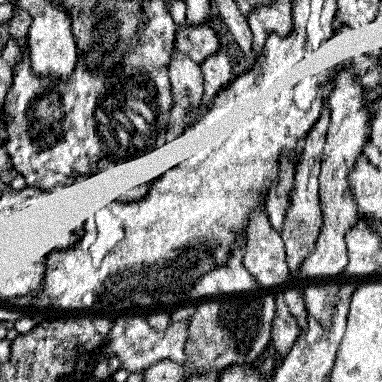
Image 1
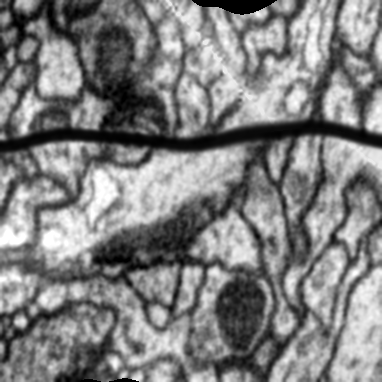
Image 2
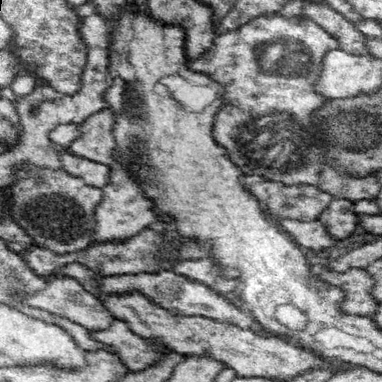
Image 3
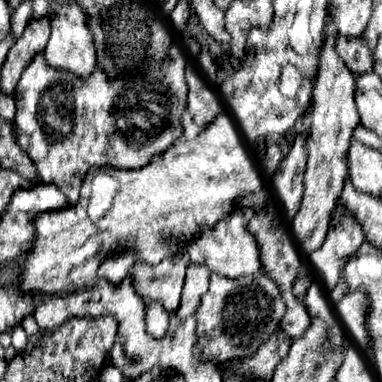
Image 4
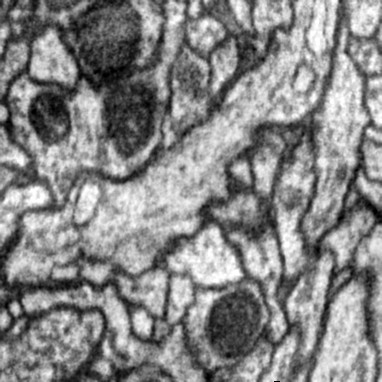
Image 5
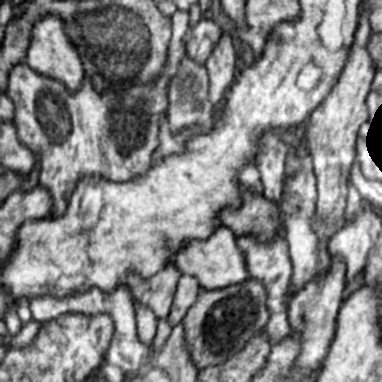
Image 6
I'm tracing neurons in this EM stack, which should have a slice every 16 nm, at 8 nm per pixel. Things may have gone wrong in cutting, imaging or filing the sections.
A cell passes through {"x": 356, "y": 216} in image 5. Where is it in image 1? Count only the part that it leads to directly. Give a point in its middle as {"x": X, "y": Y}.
{"x": 366, "y": 256}

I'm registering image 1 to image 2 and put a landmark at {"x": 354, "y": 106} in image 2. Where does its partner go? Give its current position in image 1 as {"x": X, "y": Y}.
{"x": 361, "y": 104}

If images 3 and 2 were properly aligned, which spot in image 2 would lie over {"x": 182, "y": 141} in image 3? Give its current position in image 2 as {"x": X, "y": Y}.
{"x": 149, "y": 194}

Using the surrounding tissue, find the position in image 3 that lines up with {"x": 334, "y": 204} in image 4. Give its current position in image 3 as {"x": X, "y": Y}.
{"x": 166, "y": 344}

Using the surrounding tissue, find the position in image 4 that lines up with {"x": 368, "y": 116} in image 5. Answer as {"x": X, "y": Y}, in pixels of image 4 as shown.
{"x": 357, "y": 115}

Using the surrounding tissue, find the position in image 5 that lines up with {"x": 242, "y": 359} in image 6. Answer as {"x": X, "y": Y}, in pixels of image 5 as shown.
{"x": 252, "y": 360}

